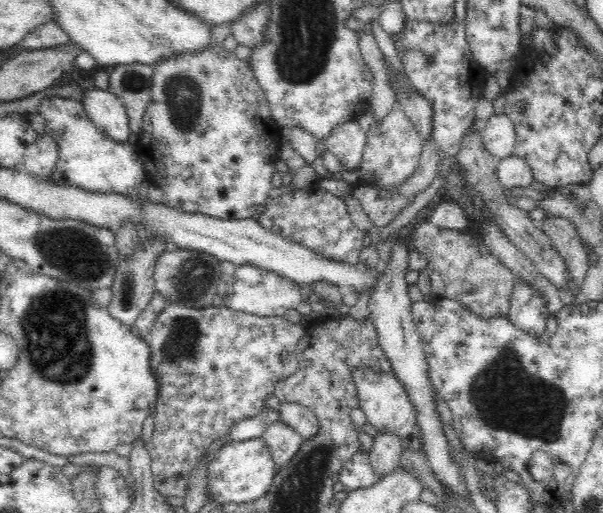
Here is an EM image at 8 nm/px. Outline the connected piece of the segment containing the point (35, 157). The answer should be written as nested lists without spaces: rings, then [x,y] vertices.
[[[45,134],[27,145],[20,166],[35,176],[49,177],[54,172],[57,160],[57,142]]]

